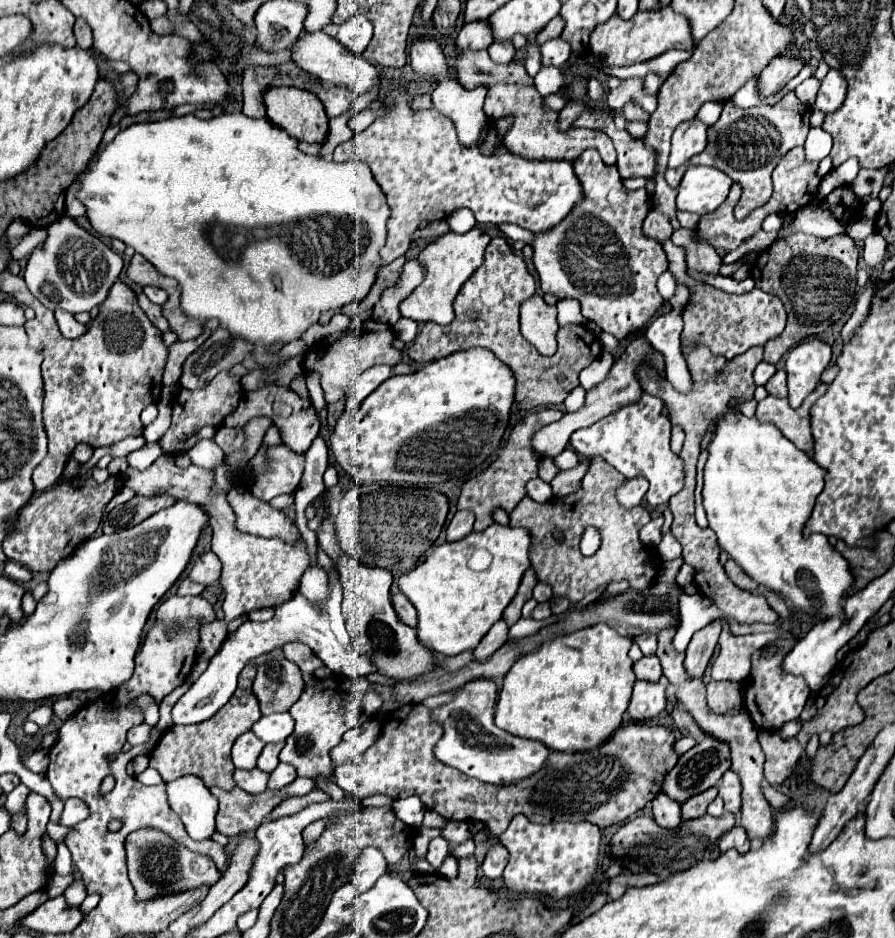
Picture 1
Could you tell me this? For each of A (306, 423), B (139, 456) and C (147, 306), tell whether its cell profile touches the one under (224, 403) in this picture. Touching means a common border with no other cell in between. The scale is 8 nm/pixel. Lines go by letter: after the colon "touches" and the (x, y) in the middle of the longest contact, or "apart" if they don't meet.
A: touches (234, 410)
B: touches (160, 447)
C: apart

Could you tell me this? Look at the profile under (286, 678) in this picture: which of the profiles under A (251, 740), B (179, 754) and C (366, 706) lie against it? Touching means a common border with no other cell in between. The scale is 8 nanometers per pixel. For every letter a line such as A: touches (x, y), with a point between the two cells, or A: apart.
A: apart
B: touches (254, 694)
C: touches (299, 696)

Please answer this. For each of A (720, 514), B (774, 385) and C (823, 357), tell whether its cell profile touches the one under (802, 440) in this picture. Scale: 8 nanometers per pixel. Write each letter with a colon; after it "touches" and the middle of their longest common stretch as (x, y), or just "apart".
A: touches (783, 435)
B: touches (777, 396)
C: touches (804, 400)

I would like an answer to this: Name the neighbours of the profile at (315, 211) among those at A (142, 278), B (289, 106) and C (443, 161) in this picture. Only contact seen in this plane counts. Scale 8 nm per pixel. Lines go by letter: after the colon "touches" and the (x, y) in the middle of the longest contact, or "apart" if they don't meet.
A: touches (157, 268)
B: touches (282, 128)
C: touches (381, 190)

